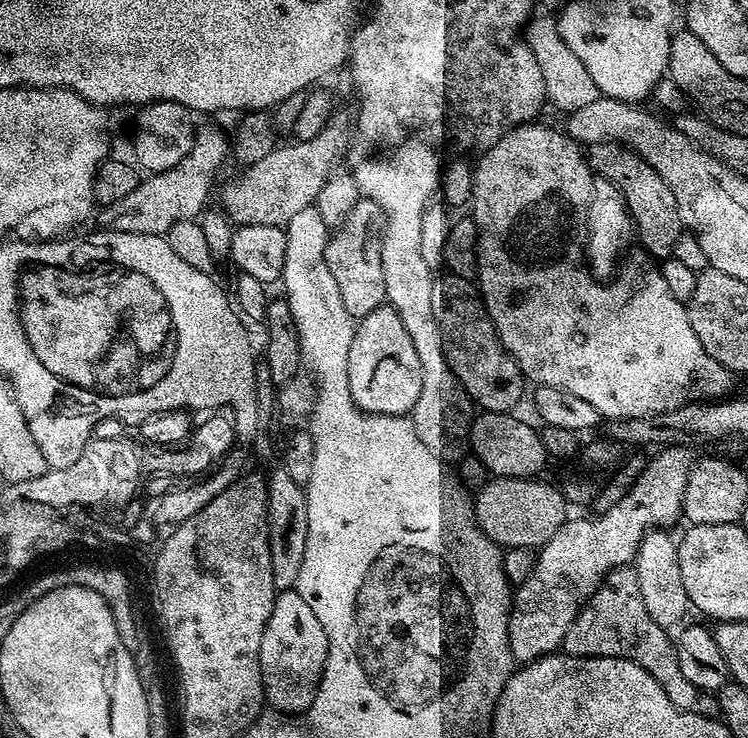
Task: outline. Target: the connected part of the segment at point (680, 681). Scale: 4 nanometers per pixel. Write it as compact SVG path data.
M621 570L613 573L611 578L602 582L590 598L574 614L572 621L566 625L562 633L563 647L581 654L597 656L617 656L630 662L638 662L670 694L675 704L692 706L697 698L696 683L682 670L676 653L676 642L671 635L665 634L650 622L650 614L646 614L646 602L642 602L640 574L636 570Z

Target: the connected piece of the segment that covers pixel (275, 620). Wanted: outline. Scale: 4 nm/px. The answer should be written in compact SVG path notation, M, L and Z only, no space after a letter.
M287 582L273 587L270 598L270 614L266 614L266 622L262 626L260 649L258 650L260 695L267 711L285 718L306 715L314 706L320 693L327 661L328 639L322 630L322 622L318 622L314 610L310 610L310 602L306 602L306 594L302 594L302 590L295 582Z

